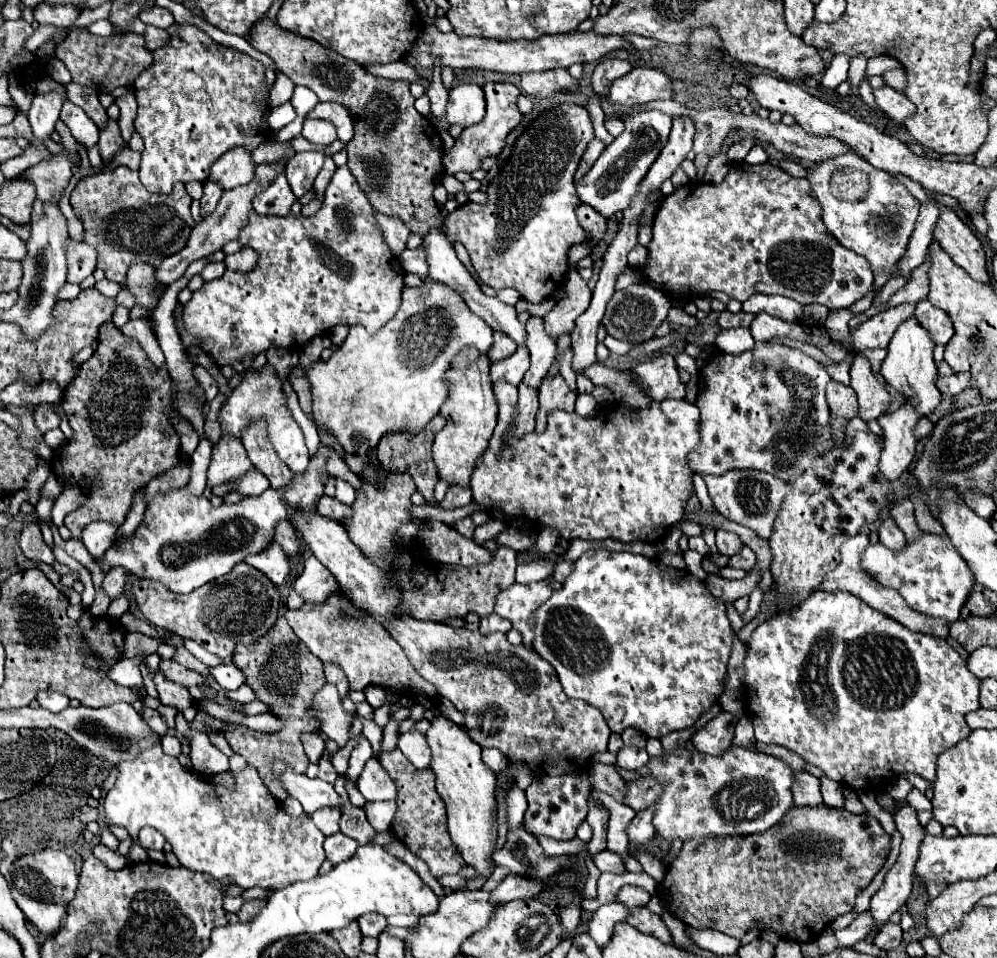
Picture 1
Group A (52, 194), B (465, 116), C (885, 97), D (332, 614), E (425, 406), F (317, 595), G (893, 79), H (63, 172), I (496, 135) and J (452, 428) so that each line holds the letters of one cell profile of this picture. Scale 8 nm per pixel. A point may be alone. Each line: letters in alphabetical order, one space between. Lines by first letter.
A H
B
C
D
E
F
G
I
J

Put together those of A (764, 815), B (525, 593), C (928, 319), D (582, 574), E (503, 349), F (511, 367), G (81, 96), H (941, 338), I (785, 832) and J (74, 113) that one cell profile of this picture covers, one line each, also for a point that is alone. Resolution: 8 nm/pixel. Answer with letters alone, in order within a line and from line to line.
A
B
C H
D
E
F
G
I
J

